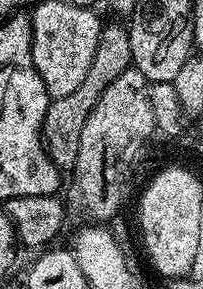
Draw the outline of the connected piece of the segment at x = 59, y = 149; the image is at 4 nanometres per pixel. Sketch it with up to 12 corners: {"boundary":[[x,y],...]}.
{"boundary":[[102,26],[88,75],[53,98],[42,143],[59,171],[73,170],[84,119],[104,87],[131,68],[130,30]]}

